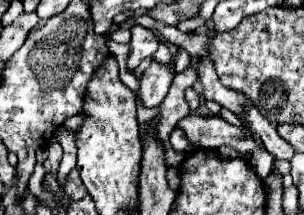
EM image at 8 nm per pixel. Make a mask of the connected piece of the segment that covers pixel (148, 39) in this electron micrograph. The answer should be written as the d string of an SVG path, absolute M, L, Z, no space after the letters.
M133 25L133 27L131 27L131 33L133 33L133 37L131 37L131 41L129 41L131 51L129 51L129 59L127 59L127 71L129 71L129 73L133 73L135 67L137 67L143 59L151 57L151 55L157 51L157 47L159 47L157 37L155 37L149 29L145 29L145 27L141 27L141 25Z

